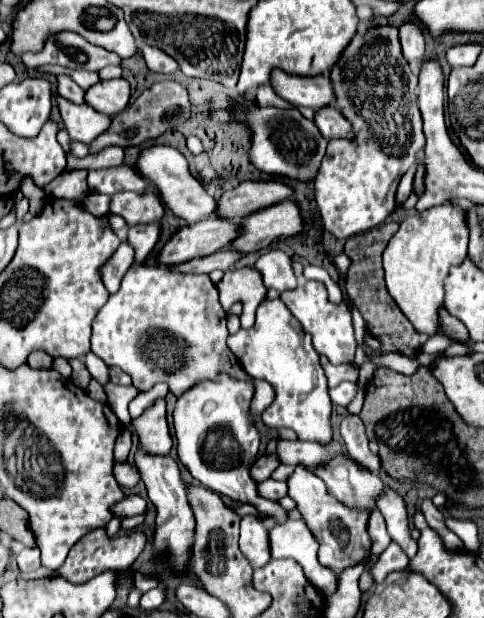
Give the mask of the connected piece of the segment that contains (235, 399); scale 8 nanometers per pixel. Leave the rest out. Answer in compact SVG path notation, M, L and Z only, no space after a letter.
M220 374L216 380L198 382L186 390L174 408L178 458L202 486L236 502L252 504L260 514L270 516L274 522L284 522L288 512L278 502L262 498L256 490L258 484L250 478L250 466L256 462L262 440L250 412L252 394L252 382L240 382L238 378L228 378L228 374Z

